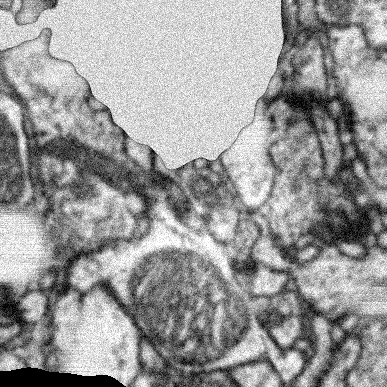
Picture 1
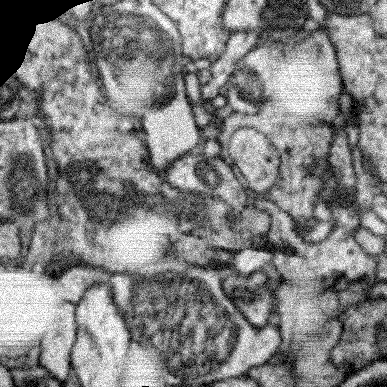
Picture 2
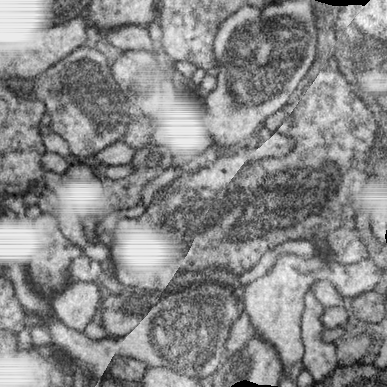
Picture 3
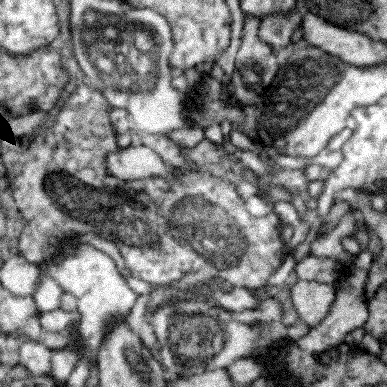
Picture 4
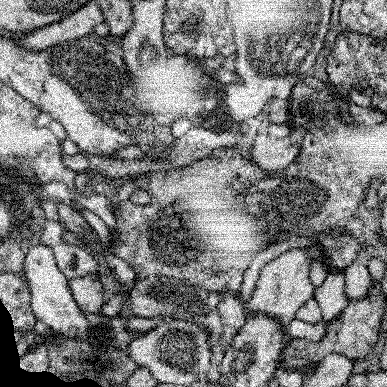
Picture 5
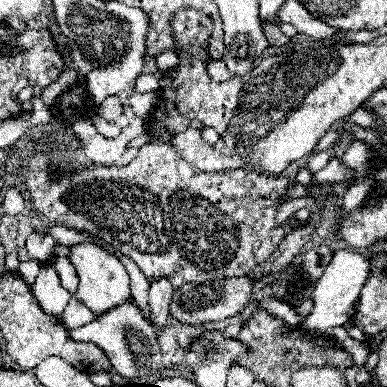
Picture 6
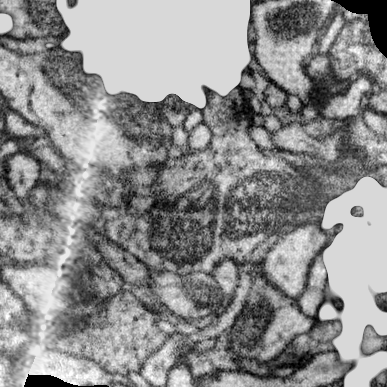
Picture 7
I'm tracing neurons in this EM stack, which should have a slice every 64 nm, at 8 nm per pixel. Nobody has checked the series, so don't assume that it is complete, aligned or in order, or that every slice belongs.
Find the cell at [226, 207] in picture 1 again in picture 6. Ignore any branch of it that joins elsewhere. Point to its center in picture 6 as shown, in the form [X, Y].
[99, 151]

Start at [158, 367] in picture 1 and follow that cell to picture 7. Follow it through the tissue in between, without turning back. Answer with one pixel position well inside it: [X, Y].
[227, 276]

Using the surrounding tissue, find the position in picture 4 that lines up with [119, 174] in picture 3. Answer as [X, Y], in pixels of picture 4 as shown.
[272, 172]

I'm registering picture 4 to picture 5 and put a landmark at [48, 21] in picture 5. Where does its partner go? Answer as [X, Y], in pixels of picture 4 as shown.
[350, 30]

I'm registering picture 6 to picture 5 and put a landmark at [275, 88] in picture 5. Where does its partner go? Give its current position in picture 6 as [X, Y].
[111, 88]

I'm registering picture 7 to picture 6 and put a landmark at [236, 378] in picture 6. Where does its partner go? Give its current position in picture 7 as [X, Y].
[153, 368]

